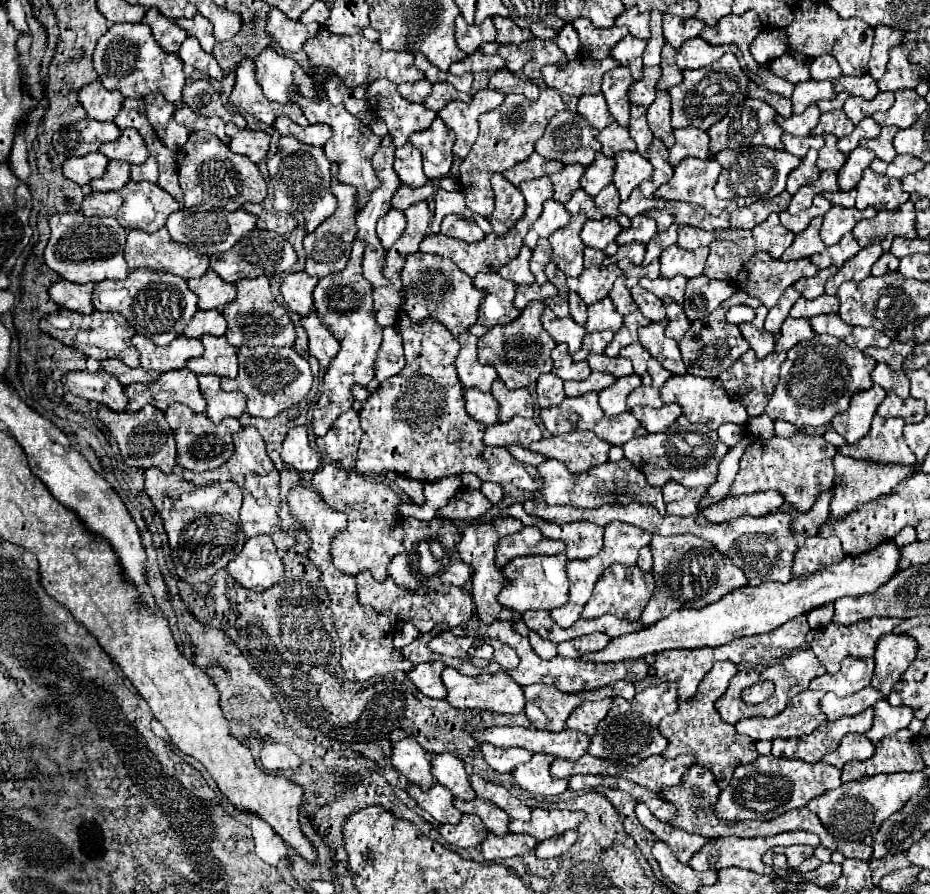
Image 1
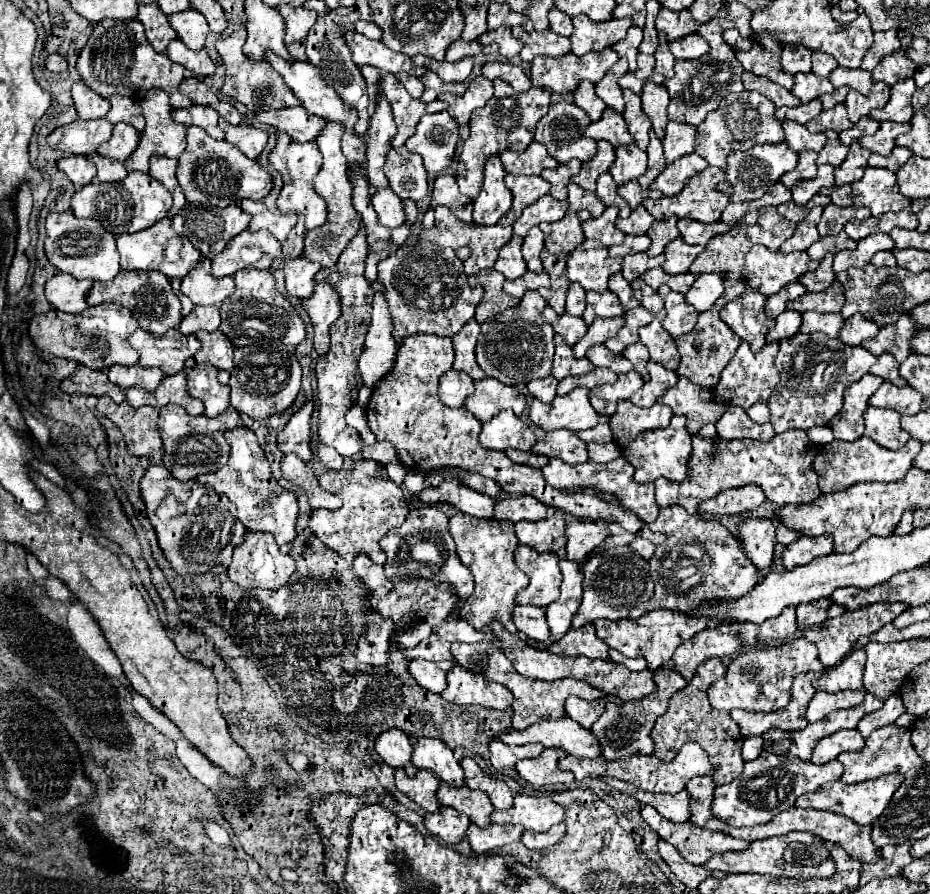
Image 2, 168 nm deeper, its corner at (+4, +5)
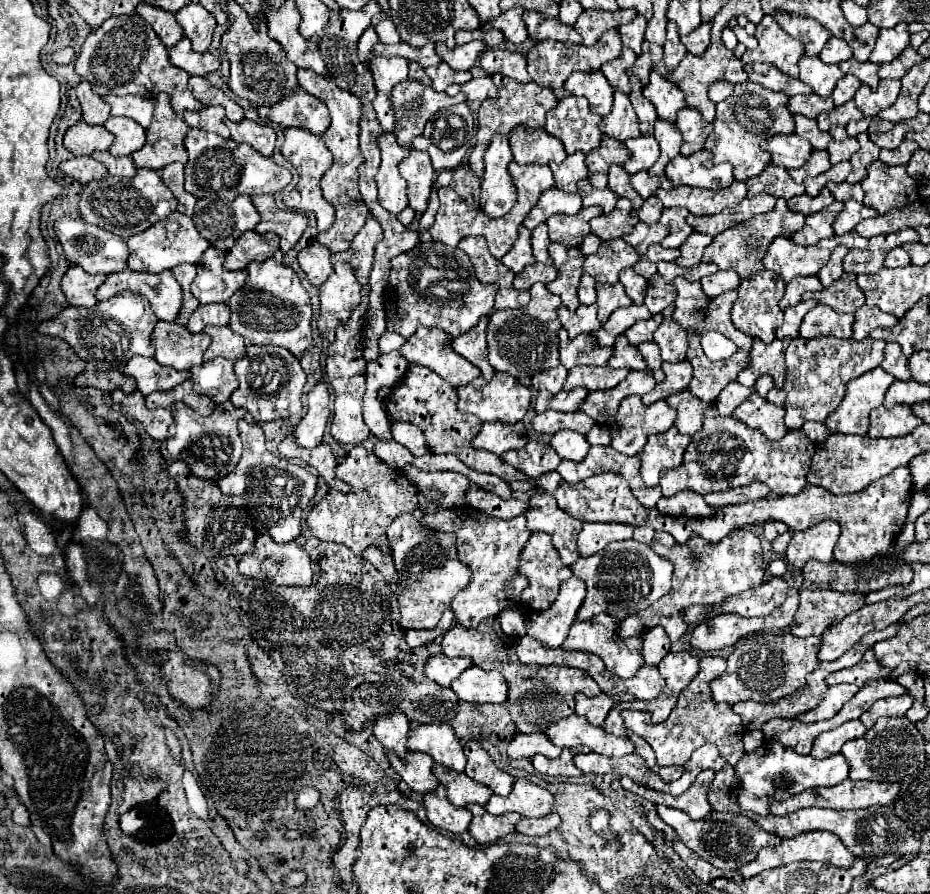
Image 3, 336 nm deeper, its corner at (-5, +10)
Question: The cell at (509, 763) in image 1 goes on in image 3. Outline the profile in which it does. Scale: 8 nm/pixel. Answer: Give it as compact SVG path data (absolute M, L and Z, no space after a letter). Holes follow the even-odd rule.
M543 732L515 734L513 740L509 742L509 748L507 748L509 758L533 758L535 754L557 758L561 754L561 748L553 746Z

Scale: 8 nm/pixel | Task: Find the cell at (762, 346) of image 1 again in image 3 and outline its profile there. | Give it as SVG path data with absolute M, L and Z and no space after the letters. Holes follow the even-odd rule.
M761 270L755 276L743 280L737 290L739 290L739 298L733 304L733 312L731 312L733 324L749 336L755 336L755 338L759 336L765 344L773 342L775 340L775 330L783 322L783 310L779 308L779 300L783 298L785 284L781 282L781 278L777 278L777 274L773 274L769 270Z

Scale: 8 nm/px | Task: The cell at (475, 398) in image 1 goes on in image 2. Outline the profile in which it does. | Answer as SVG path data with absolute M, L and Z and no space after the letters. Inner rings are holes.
M446 371L440 377L438 395L448 407L462 407L466 397L474 391L474 379L464 371Z

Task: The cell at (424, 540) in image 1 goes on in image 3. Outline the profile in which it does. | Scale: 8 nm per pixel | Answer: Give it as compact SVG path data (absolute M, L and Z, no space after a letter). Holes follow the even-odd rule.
M415 510L411 516L401 514L387 530L387 540L393 548L393 562L399 574L397 598L403 628L433 628L441 620L441 614L451 608L451 600L457 592L465 590L471 582L471 570L457 556L457 536L451 532L439 532L421 524L427 512Z

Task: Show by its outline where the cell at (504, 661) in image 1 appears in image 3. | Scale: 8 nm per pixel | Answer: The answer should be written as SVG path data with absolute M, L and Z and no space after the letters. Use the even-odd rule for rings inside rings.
M489 618L481 622L477 630L465 630L461 624L457 624L443 634L441 646L443 646L443 654L451 658L467 656L473 660L473 666L483 668L483 670L497 670L503 674L503 678L509 684L507 706L517 726L517 732L523 732L523 734L543 732L551 724L571 716L575 710L573 696L577 692L589 698L601 694L597 682L583 670L563 668L563 666L533 666L533 664L525 666L521 664L519 658L513 654L513 638L501 630L497 618Z

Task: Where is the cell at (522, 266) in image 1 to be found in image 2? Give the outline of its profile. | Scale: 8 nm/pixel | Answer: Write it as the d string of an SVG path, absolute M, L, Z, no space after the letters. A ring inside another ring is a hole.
M512 235L510 243L500 251L496 263L494 263L494 269L500 271L506 279L518 279L526 273L526 263L524 263L524 257L522 257L522 251L520 251L520 243L522 243L522 237L518 235Z

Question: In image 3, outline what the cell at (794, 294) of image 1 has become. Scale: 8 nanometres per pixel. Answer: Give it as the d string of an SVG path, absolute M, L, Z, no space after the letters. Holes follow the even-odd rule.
M809 276L809 278L793 278L793 282L787 284L787 290L785 290L785 296L781 298L779 306L785 310L793 304L797 304L801 300L801 294L803 292L815 292L815 290L821 290L821 282L817 276Z

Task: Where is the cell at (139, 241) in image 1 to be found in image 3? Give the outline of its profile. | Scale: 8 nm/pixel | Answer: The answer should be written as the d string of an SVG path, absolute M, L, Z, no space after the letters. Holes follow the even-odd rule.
M175 210L173 214L169 214L169 218L153 224L149 230L135 234L135 236L129 236L127 246L129 246L127 266L131 270L159 274L163 270L171 270L173 266L183 264L183 262L195 264L201 258L201 254L209 248L209 242L199 236L199 232L189 216Z

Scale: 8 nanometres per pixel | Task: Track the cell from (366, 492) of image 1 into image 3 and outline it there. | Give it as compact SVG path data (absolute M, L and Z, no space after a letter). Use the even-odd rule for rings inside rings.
M353 446L349 450L349 454L337 466L335 478L347 482L351 492L341 494L337 490L329 490L327 496L311 508L307 516L311 534L319 540L345 544L357 556L361 556L361 552L369 546L377 546L381 552L391 554L385 530L399 514L411 514L419 508L417 488L405 478L405 474L401 474L401 470L391 468L371 450L365 450L365 446Z

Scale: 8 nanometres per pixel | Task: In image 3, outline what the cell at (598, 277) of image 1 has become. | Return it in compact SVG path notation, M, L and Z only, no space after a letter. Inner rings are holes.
M617 238L617 240L601 242L599 250L585 258L583 270L589 276L593 276L597 282L617 284L619 272L623 268L631 268L637 260L639 256L635 254L635 250L625 240Z

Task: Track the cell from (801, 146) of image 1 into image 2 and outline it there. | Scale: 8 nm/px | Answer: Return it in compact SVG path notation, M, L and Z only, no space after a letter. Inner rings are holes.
M784 121L782 127L784 127L784 133L786 133L786 143L794 151L820 151L824 147L824 143L826 143L824 133L810 133L800 123Z

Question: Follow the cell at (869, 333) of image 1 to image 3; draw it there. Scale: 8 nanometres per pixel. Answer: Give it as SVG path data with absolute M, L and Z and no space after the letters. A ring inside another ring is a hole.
M861 306L855 312L855 324L853 324L853 338L863 340L869 336L873 328L893 328L899 320L893 318L891 314L885 314L883 310Z

